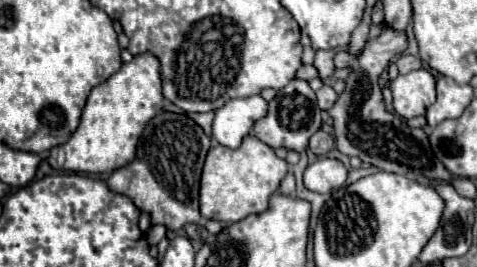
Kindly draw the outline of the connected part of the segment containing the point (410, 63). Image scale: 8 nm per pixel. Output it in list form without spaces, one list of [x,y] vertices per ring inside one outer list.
[[[403,54],[403,56],[399,56],[399,60],[397,60],[397,66],[399,66],[399,74],[409,74],[409,72],[413,72],[413,70],[419,70],[419,68],[423,68],[421,60],[419,60],[419,58],[415,58],[415,56],[409,56],[409,54]]]

